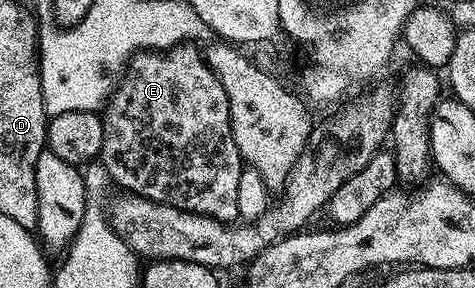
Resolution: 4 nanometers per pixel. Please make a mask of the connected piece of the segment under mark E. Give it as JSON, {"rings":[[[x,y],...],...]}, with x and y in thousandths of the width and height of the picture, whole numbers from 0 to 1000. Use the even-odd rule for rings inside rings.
{"rings":[[[381,156],[377,163],[358,163],[352,177],[307,177],[286,191],[272,212],[269,229],[253,278],[251,302],[236,319],[236,340],[217,375],[215,410],[219,417],[219,486],[206,552],[217,566],[219,583],[234,611],[238,639],[263,667],[295,677],[301,691],[333,698],[349,712],[366,712],[385,733],[406,733],[419,747],[440,747],[469,774],[491,778],[505,760],[501,740],[501,615],[509,590],[509,556],[505,521],[488,472],[488,424],[484,420],[484,378],[480,375],[480,340],[476,309],[459,281],[459,267],[438,222],[429,215],[429,194],[419,174]]]}

